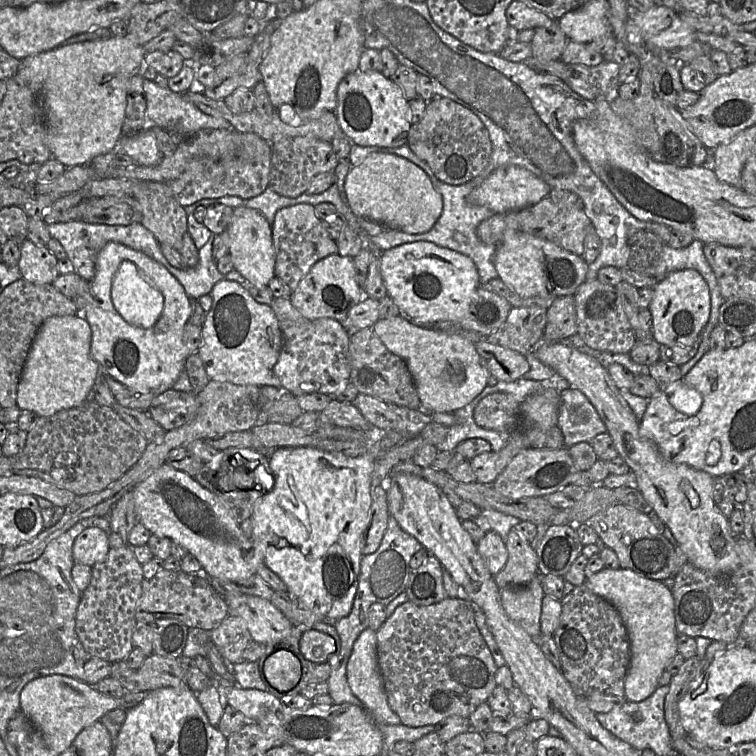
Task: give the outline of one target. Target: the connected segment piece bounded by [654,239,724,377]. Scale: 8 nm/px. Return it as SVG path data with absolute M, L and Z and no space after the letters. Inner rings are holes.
M694 239L690 245L681 249L674 249L664 244L662 250L662 260L655 271L654 278L659 283L668 274L678 270L694 269L698 271L708 284L711 296L710 317L701 332L701 342L697 353L688 362L680 366L682 377L696 365L703 355L710 350L710 333L718 325L719 310L724 299L720 292L716 276L708 263L701 241Z

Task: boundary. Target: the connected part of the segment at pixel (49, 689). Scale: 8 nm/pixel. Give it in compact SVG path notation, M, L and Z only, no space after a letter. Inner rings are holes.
M64 675L33 679L20 694L20 712L41 733L45 744L58 754L72 746L76 736L84 728L100 721L101 717L122 705L123 698L104 695L95 687Z

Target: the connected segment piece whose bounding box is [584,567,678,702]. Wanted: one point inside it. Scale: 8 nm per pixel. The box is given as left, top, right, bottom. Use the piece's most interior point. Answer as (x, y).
(646, 606)

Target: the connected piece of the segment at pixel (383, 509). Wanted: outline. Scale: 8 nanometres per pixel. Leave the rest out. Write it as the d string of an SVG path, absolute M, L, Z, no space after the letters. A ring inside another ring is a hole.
M371 487L370 523L365 535L363 555L374 553L380 546L388 525L387 494L383 487Z

